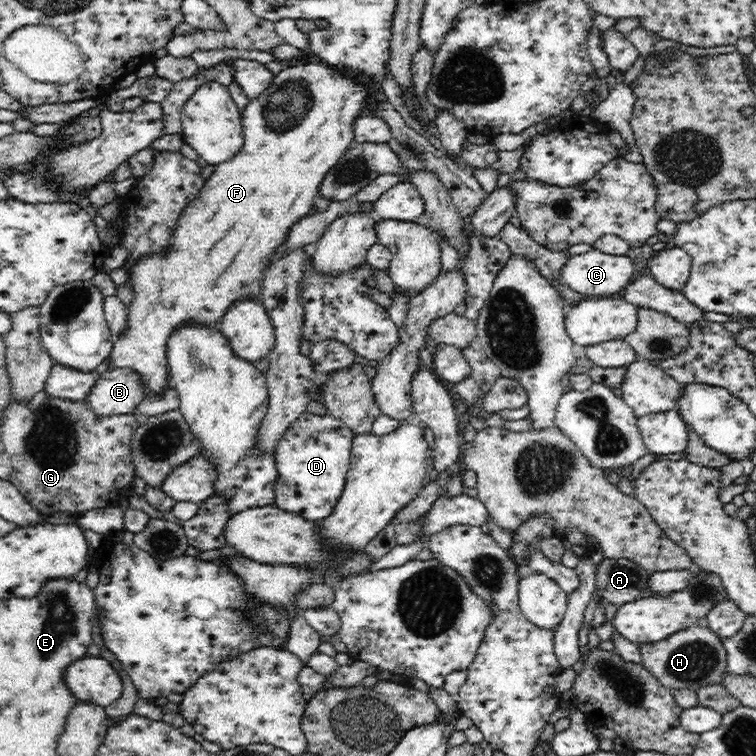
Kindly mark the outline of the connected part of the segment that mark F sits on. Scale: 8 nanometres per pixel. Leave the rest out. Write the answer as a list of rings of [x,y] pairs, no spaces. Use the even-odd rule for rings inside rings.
[[[302,64],[302,66],[292,66],[281,70],[276,78],[270,82],[266,90],[258,95],[258,98],[251,99],[248,106],[241,110],[241,124],[243,125],[243,145],[242,148],[234,155],[234,158],[216,165],[214,172],[211,174],[205,185],[201,188],[201,192],[194,200],[190,202],[190,206],[182,212],[180,220],[177,222],[176,232],[170,238],[170,250],[166,257],[155,255],[154,257],[146,257],[140,263],[133,265],[128,274],[128,282],[133,290],[133,298],[128,306],[127,311],[127,327],[122,334],[115,337],[115,341],[111,350],[110,361],[112,368],[130,366],[134,367],[142,377],[144,383],[148,387],[147,396],[159,393],[164,387],[169,386],[169,373],[166,373],[166,356],[165,343],[167,334],[178,324],[183,321],[200,321],[200,323],[208,323],[208,325],[218,325],[222,314],[227,307],[240,297],[256,297],[260,299],[261,284],[263,282],[262,274],[268,266],[275,262],[278,246],[284,244],[286,234],[290,232],[290,228],[301,218],[312,213],[312,200],[318,195],[318,188],[322,184],[322,180],[328,171],[342,158],[342,155],[348,150],[348,144],[355,138],[353,130],[360,114],[366,110],[370,100],[370,90],[364,84],[354,82],[354,78],[342,78],[340,74],[334,74],[324,66],[324,64]]]

